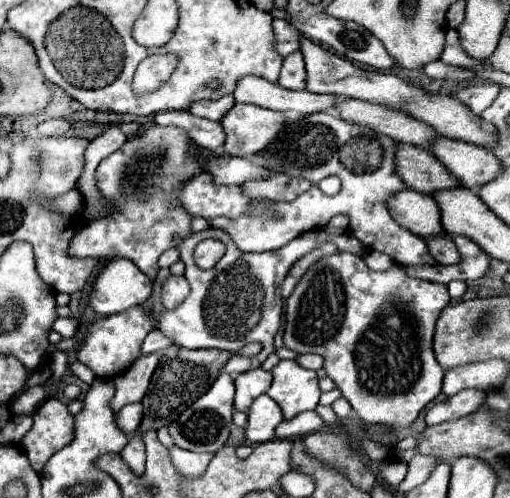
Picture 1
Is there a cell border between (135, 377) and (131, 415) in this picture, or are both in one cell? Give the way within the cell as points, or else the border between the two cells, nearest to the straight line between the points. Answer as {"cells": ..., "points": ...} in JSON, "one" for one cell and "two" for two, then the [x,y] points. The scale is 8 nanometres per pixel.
{"cells":"two","points":[[119,413],[121,409],[124,406],[127,406],[128,404],[141,403]]}

